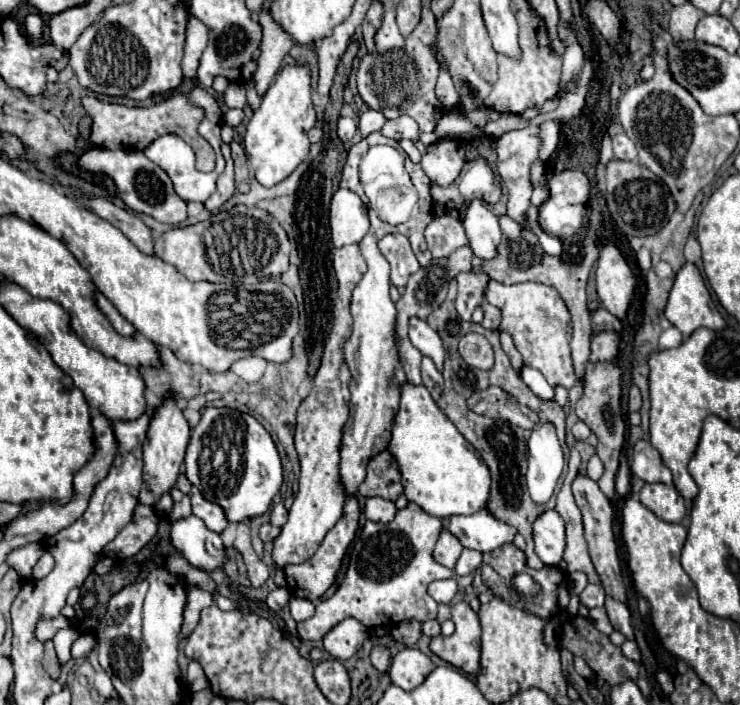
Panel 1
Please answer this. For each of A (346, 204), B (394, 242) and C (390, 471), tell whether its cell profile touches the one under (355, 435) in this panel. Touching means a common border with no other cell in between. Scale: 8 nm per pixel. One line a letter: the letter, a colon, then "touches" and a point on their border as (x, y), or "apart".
A: touches (366, 208)
B: touches (384, 256)
C: touches (366, 468)

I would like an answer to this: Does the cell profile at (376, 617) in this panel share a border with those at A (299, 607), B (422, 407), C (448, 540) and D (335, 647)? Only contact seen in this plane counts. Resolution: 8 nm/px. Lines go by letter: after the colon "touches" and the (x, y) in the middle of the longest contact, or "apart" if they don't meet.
A: touches (310, 616)
B: touches (425, 510)
C: touches (435, 559)
D: touches (343, 621)

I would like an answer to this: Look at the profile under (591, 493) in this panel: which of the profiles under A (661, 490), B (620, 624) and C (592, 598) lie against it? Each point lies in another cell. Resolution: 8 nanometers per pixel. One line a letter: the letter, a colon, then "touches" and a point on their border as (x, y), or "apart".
A: apart
B: touches (615, 599)
C: touches (603, 588)

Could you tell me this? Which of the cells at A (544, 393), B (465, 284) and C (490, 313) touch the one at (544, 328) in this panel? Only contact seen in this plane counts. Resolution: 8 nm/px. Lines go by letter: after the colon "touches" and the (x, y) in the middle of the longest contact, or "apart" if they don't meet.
A: touches (541, 374)
B: touches (485, 289)
C: touches (497, 308)

